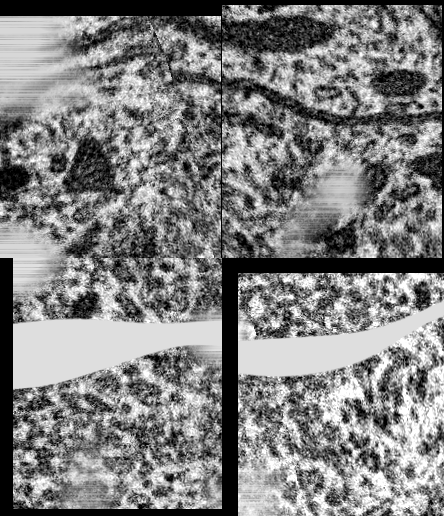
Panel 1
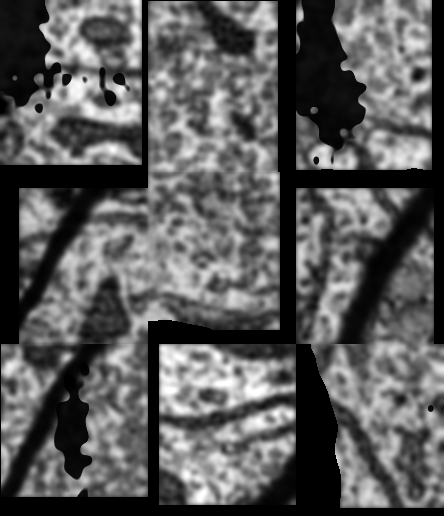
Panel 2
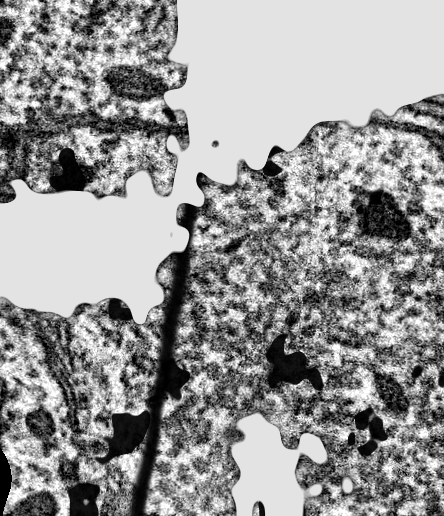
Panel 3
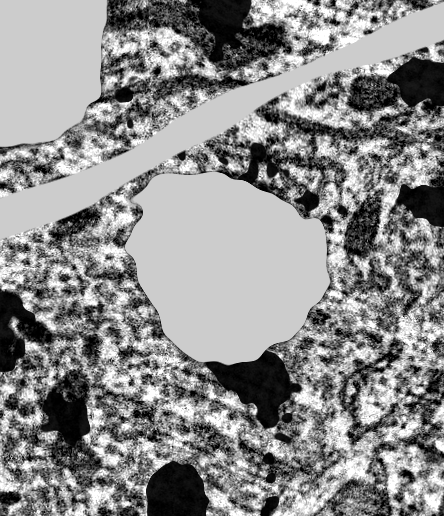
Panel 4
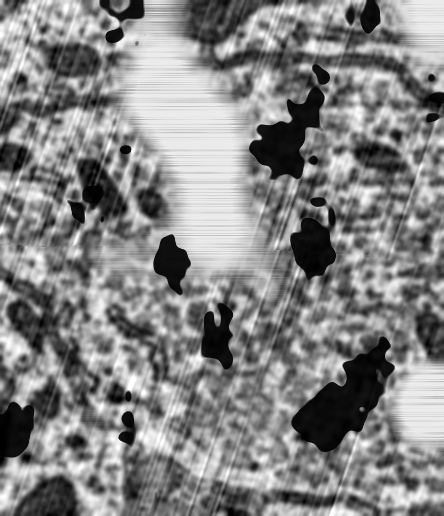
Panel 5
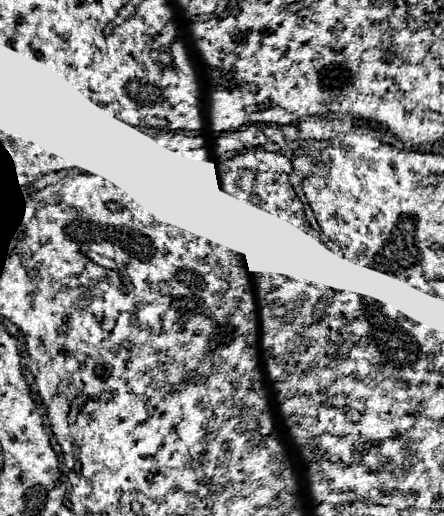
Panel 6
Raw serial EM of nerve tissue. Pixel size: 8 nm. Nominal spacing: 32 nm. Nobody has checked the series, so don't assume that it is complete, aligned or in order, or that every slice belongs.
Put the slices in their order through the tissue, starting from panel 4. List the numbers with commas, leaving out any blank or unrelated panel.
4, 5, 3, 1, 2, 6

